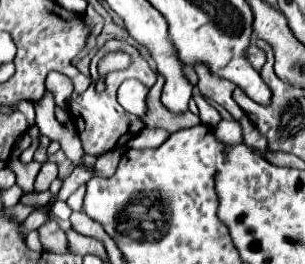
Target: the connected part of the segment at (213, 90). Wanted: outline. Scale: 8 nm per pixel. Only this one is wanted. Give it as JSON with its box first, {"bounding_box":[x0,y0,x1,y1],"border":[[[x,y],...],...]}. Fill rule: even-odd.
{"bounding_box":[198,76,244,120],"border":[[[198,76],[198,84],[200,92],[204,94],[204,98],[210,98],[214,100],[216,104],[224,106],[234,120],[240,120],[244,114],[242,114],[242,108],[234,102],[232,98],[232,92],[234,92],[234,84],[228,82],[228,80],[220,80],[216,76]]]}

